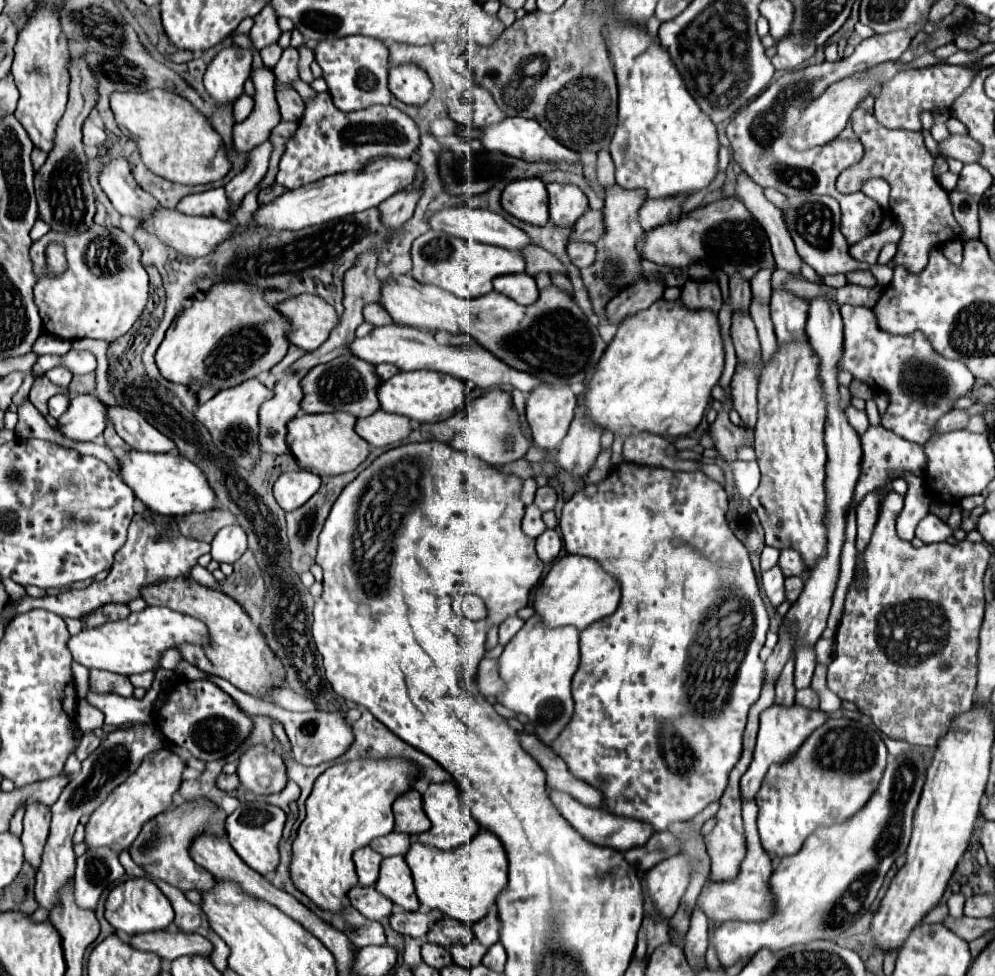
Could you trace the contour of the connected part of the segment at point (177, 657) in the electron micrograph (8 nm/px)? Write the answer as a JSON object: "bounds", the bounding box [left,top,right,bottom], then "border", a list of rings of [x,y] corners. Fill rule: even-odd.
{"bounds":[160,650,182,670],"border":[[[168,650],[168,654],[164,656],[164,662],[160,662],[162,668],[168,668],[168,670],[176,670],[176,666],[182,662],[182,654],[178,650]]]}

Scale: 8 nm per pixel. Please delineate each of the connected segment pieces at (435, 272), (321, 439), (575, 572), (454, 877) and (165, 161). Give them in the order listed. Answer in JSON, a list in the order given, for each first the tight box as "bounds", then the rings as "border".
[{"bounds":[412,230,524,298],"border":[[[428,230],[412,242],[412,278],[422,284],[434,284],[458,298],[478,298],[492,292],[492,280],[502,274],[524,272],[520,252],[510,252],[500,246],[468,242],[440,230]]]},{"bounds":[286,412,370,476],"border":[[[344,412],[298,414],[288,422],[286,442],[300,468],[318,476],[344,474],[354,470],[358,464],[362,464],[370,452],[368,442],[364,442],[364,438],[360,438],[354,432],[354,424],[356,424],[356,418]]]},{"bounds":[534,554,620,630],"border":[[[566,554],[556,560],[542,584],[536,588],[534,610],[542,616],[544,624],[550,628],[572,624],[578,630],[588,628],[600,618],[606,618],[618,608],[620,584],[614,576],[602,570],[602,566],[588,556]]]},{"bounds":[406,830,508,926],"border":[[[480,830],[472,842],[454,850],[438,850],[412,840],[410,850],[406,852],[406,864],[412,870],[416,896],[422,908],[440,910],[468,926],[476,924],[480,918],[484,918],[484,914],[488,914],[488,908],[496,904],[498,894],[508,882],[508,858],[498,838],[488,830]]]},{"bounds":[110,90,232,186],"border":[[[168,90],[116,92],[110,98],[110,106],[120,130],[138,142],[144,164],[154,174],[170,182],[194,186],[222,180],[230,172],[232,162],[220,134],[186,98]]]}]

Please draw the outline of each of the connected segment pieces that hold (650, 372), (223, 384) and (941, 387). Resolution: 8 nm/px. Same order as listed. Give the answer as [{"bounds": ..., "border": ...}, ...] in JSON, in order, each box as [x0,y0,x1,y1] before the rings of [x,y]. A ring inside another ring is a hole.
[{"bounds":[586,300,724,438],"border":[[[656,300],[648,310],[642,310],[638,314],[630,314],[628,318],[624,318],[624,322],[620,322],[614,340],[610,342],[604,356],[600,358],[598,372],[590,378],[590,390],[586,394],[586,408],[588,408],[586,422],[600,428],[600,430],[612,430],[614,434],[624,434],[624,438],[628,438],[632,432],[642,432],[642,430],[652,432],[652,434],[660,434],[660,436],[662,434],[668,434],[668,436],[688,434],[700,424],[702,414],[710,402],[710,392],[718,384],[722,370],[724,370],[724,338],[720,334],[718,316],[712,310],[692,310],[692,308],[684,306],[682,300]]]},{"bounds":[156,282,288,390],"border":[[[230,282],[230,284],[216,284],[202,300],[196,300],[190,308],[182,310],[178,318],[166,332],[158,352],[156,352],[156,366],[160,374],[176,384],[190,386],[194,382],[204,382],[212,390],[232,388],[242,384],[244,380],[256,378],[260,372],[268,372],[276,366],[288,352],[286,340],[288,322],[262,298],[262,290],[256,286],[248,286],[244,282]]]},{"bounds":[838,304,976,444],"border":[[[844,304],[840,308],[840,312],[842,312],[842,320],[844,320],[844,346],[842,346],[842,356],[838,360],[838,370],[846,370],[852,374],[854,379],[866,382],[868,386],[880,388],[882,392],[886,392],[890,404],[882,416],[882,426],[906,440],[912,440],[916,444],[924,444],[932,436],[936,422],[952,410],[954,402],[960,396],[966,396],[974,388],[976,378],[962,362],[948,360],[948,358],[940,356],[922,332],[912,332],[906,336],[890,334],[878,326],[874,310],[866,308],[866,306]]]}]

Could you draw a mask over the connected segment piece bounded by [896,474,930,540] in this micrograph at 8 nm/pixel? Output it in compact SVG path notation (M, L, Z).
M906 474L904 480L908 480L910 486L908 486L906 496L904 496L904 508L902 508L900 516L898 516L896 530L898 530L900 538L912 540L918 522L930 512L930 510L928 510L930 498L928 498L928 494L926 494L926 490L924 490L922 478L914 478L914 476Z

